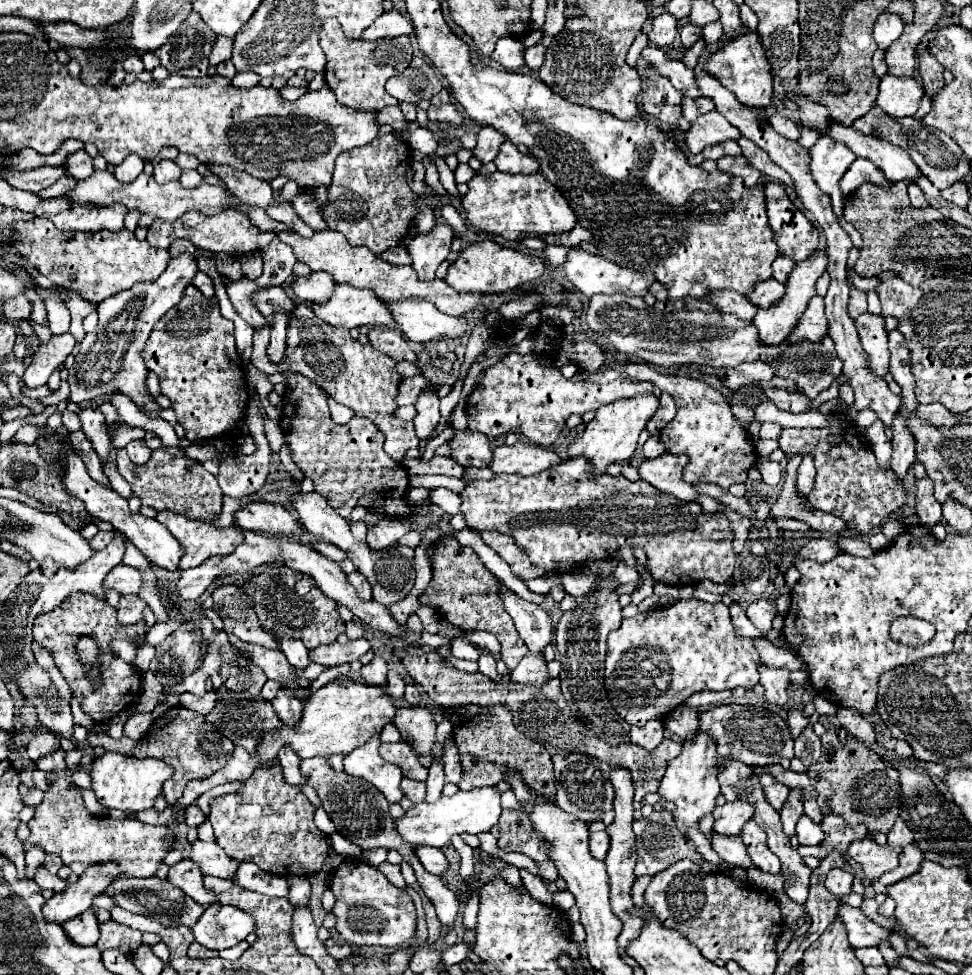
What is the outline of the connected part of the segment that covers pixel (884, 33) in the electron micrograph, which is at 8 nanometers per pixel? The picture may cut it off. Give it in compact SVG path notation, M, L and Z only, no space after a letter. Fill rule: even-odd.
M884 12L878 16L874 24L874 40L878 48L886 50L904 30L904 20L901 16L892 12Z

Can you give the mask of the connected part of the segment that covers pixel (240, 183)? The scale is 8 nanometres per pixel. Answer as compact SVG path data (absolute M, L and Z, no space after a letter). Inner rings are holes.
M210 166L210 170L212 170L212 174L216 174L220 178L220 182L224 182L224 186L232 194L236 194L246 204L260 206L264 210L270 206L272 188L268 182L252 178L248 172L240 172L230 166Z

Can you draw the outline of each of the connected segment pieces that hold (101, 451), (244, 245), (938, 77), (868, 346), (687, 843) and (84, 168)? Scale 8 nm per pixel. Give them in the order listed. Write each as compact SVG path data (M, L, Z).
M82 410L78 416L82 420L84 434L92 442L92 446L94 446L98 458L100 458L104 474L110 478L112 488L116 492L120 492L120 496L130 498L132 490L130 490L128 482L120 476L120 472L116 468L116 450L112 450L112 446L110 446L110 438L108 438L108 434L104 430L104 418L102 418L102 414L98 410Z
M188 212L184 216L180 216L178 220L174 222L164 222L164 220L156 220L150 230L148 230L148 242L152 246L158 246L158 248L170 248L174 240L178 238L186 238L190 240L196 248L202 248L202 250L208 250L212 254L230 254L230 256L242 256L242 254L248 254L248 252L256 252L256 250L262 250L264 246L268 246L272 240L274 240L274 232L262 232L258 230L256 226L250 224L250 220L240 214L240 212L220 212L220 216L204 216L200 212Z
M928 48L922 52L920 60L918 60L918 72L922 76L922 82L924 82L924 90L926 90L926 96L934 96L946 82L944 82L944 68L942 64L928 52Z
M870 312L860 314L856 318L856 330L868 354L868 368L874 376L884 378L888 374L888 332L884 330L884 318Z
M666 810L652 812L650 816L642 816L642 818L634 820L634 834L636 834L636 846L638 846L638 862L636 862L636 872L634 872L636 876L646 876L646 874L654 876L656 872L668 868L670 864L674 864L682 858L690 858L696 864L704 862L704 858L696 850L694 842L676 828L672 814Z
M78 150L78 152L70 154L70 156L64 160L62 166L64 166L66 172L68 172L72 178L76 178L76 180L84 180L84 178L88 178L88 176L94 174L92 158L90 158L84 150Z

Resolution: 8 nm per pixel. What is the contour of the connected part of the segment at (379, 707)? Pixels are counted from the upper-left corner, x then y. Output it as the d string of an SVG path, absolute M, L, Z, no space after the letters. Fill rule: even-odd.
M334 680L322 686L316 692L310 692L308 700L302 702L302 716L298 724L290 726L284 724L280 730L266 732L260 744L256 746L256 752L250 756L244 748L236 746L232 750L232 756L228 758L226 766L216 770L212 776L202 778L202 780L190 780L184 788L182 798L174 804L180 810L186 810L190 804L196 802L198 796L202 796L206 790L226 784L226 782L244 782L250 778L250 774L262 766L262 764L274 764L278 758L278 750L282 746L290 746L302 760L304 758L314 758L314 756L332 756L332 754L350 754L354 748L360 748L370 740L374 734L378 734L384 724L392 722L396 714L396 708L390 700L390 696L384 694L380 686L370 686L370 688L350 688L350 680Z

